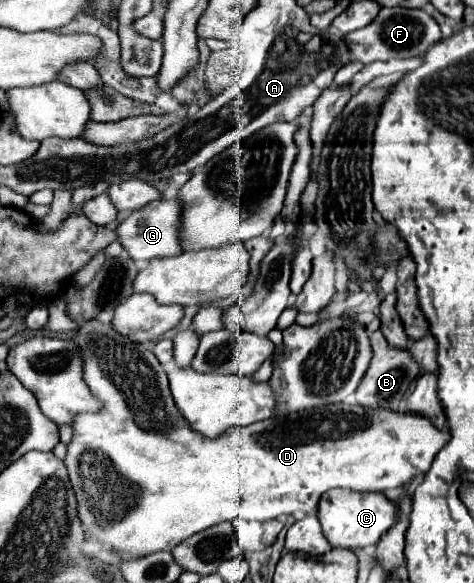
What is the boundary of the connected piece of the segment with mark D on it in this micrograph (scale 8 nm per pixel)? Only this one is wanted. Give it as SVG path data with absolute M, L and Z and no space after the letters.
M97 318L87 320L85 324L81 324L73 342L77 344L79 354L83 358L85 382L87 382L91 394L101 402L101 410L99 412L77 414L73 418L73 426L71 426L73 428L73 438L67 444L65 466L69 470L69 478L71 478L73 490L77 494L79 514L81 514L83 526L87 528L87 534L97 538L103 544L109 544L123 558L141 558L145 554L153 554L153 552L161 552L161 550L173 550L173 546L177 546L185 538L193 536L193 534L197 534L197 532L201 532L209 526L215 526L219 522L225 522L225 520L241 518L241 520L267 522L267 520L273 520L281 514L295 514L295 512L313 514L313 510L317 510L317 498L321 498L321 494L325 490L331 490L331 488L377 490L377 492L395 490L397 486L409 484L417 474L425 474L429 470L431 462L433 462L435 452L439 452L443 448L443 444L449 440L449 432L437 430L431 422L425 422L425 418L413 418L413 414L401 414L401 410L399 412L393 412L393 410L365 410L357 404L335 404L335 406L307 410L307 412L299 412L299 414L287 414L285 422L283 422L283 418L269 418L269 420L255 422L253 426L227 430L219 438L209 440L209 438L193 432L189 428L189 424L185 422L185 418L179 414L177 406L173 404L167 374L165 374L161 362L143 344L121 336L119 332L113 330L113 326L109 322L99 322Z

